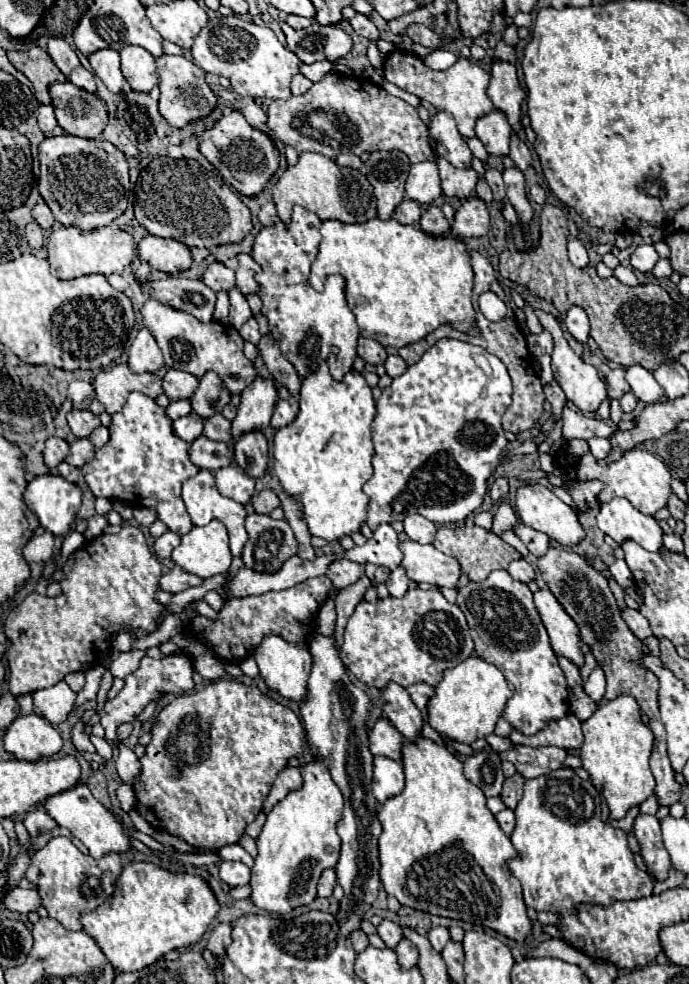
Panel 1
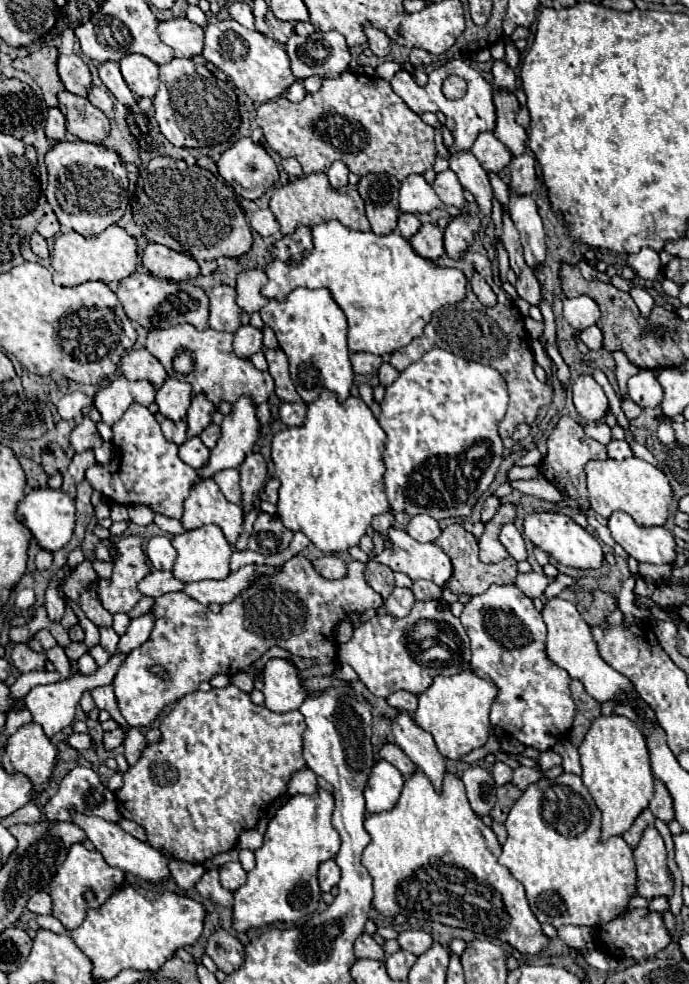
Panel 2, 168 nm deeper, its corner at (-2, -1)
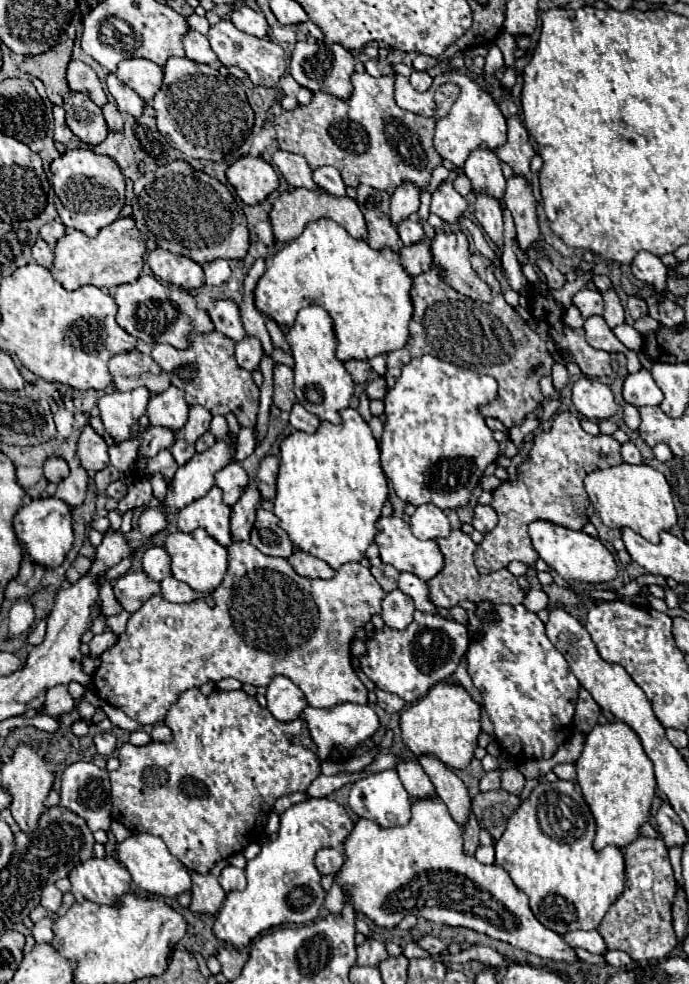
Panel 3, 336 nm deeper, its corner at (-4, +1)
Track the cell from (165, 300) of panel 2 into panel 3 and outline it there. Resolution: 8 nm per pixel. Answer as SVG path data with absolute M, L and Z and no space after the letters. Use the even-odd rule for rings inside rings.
M139 275L135 283L119 285L113 295L117 303L117 325L125 329L135 339L141 339L149 345L153 343L169 343L177 349L189 347L189 333L211 333L213 323L205 311L201 311L193 299L193 295L185 289L177 289L173 285L165 285L157 281L153 275Z

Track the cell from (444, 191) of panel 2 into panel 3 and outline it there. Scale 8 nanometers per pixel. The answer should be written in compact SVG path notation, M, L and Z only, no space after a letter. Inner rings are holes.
M443 183L431 197L431 213L439 215L447 223L457 223L457 219L467 209L467 201L453 189L451 183Z

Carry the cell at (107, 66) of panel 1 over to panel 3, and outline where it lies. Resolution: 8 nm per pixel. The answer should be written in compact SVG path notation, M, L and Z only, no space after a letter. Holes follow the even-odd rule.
M113 73L107 77L107 87L109 87L109 93L113 95L119 111L125 111L125 113L133 115L135 119L141 117L145 101L139 99L139 95L133 89L129 89L125 83L121 83Z

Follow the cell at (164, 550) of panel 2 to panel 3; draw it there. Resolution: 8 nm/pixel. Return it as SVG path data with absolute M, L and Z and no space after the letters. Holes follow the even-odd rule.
M149 547L143 555L143 573L153 579L161 581L171 575L171 563L163 547Z

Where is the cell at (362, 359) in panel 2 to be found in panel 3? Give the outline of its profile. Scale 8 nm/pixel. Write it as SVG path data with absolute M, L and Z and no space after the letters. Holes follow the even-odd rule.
M345 361L345 369L355 383L367 383L371 379L371 365L369 361Z

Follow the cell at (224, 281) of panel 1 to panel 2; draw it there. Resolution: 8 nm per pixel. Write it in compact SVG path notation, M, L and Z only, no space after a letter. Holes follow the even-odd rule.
M223 283L215 285L209 291L209 301L211 301L209 325L211 325L211 329L227 331L227 333L235 333L239 329L241 309L237 307L235 297L237 297L235 287L223 285Z

